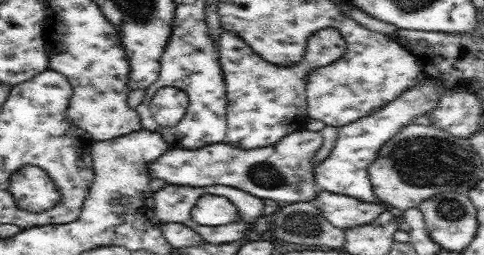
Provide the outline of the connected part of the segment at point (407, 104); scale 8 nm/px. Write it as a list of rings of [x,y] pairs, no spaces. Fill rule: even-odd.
[[[425,73],[422,83],[413,90],[408,90],[397,100],[383,105],[381,109],[375,109],[371,115],[339,127],[333,149],[321,163],[315,166],[313,171],[316,186],[331,193],[356,197],[365,203],[380,203],[380,199],[373,191],[367,168],[377,158],[377,152],[383,147],[383,143],[391,140],[391,136],[397,134],[401,128],[413,123],[415,117],[431,112],[446,89],[449,88],[443,88],[439,77],[431,77]]]

